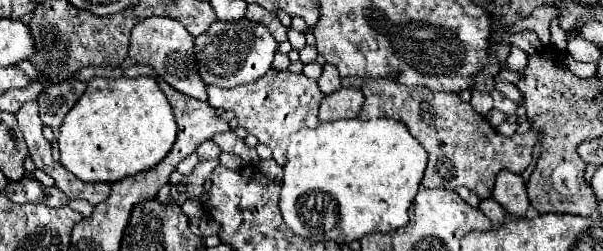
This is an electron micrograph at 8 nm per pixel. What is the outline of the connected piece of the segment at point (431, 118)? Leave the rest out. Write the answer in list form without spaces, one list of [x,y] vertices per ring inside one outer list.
[[[367,79],[361,87],[363,95],[365,95],[365,103],[363,109],[359,113],[359,119],[369,121],[373,117],[393,117],[397,121],[401,121],[409,133],[425,147],[425,151],[429,153],[429,163],[427,163],[427,171],[423,175],[421,185],[427,189],[457,189],[457,187],[467,187],[469,191],[473,191],[475,195],[479,195],[481,199],[489,199],[493,193],[493,183],[499,171],[511,171],[521,175],[527,165],[531,163],[531,153],[533,147],[537,145],[537,141],[541,139],[541,131],[525,131],[523,135],[515,133],[511,137],[505,137],[501,133],[497,133],[497,129],[491,127],[491,123],[473,111],[473,107],[469,103],[461,103],[457,93],[433,93],[425,87],[417,87],[417,89],[409,89],[403,87],[391,79]]]

